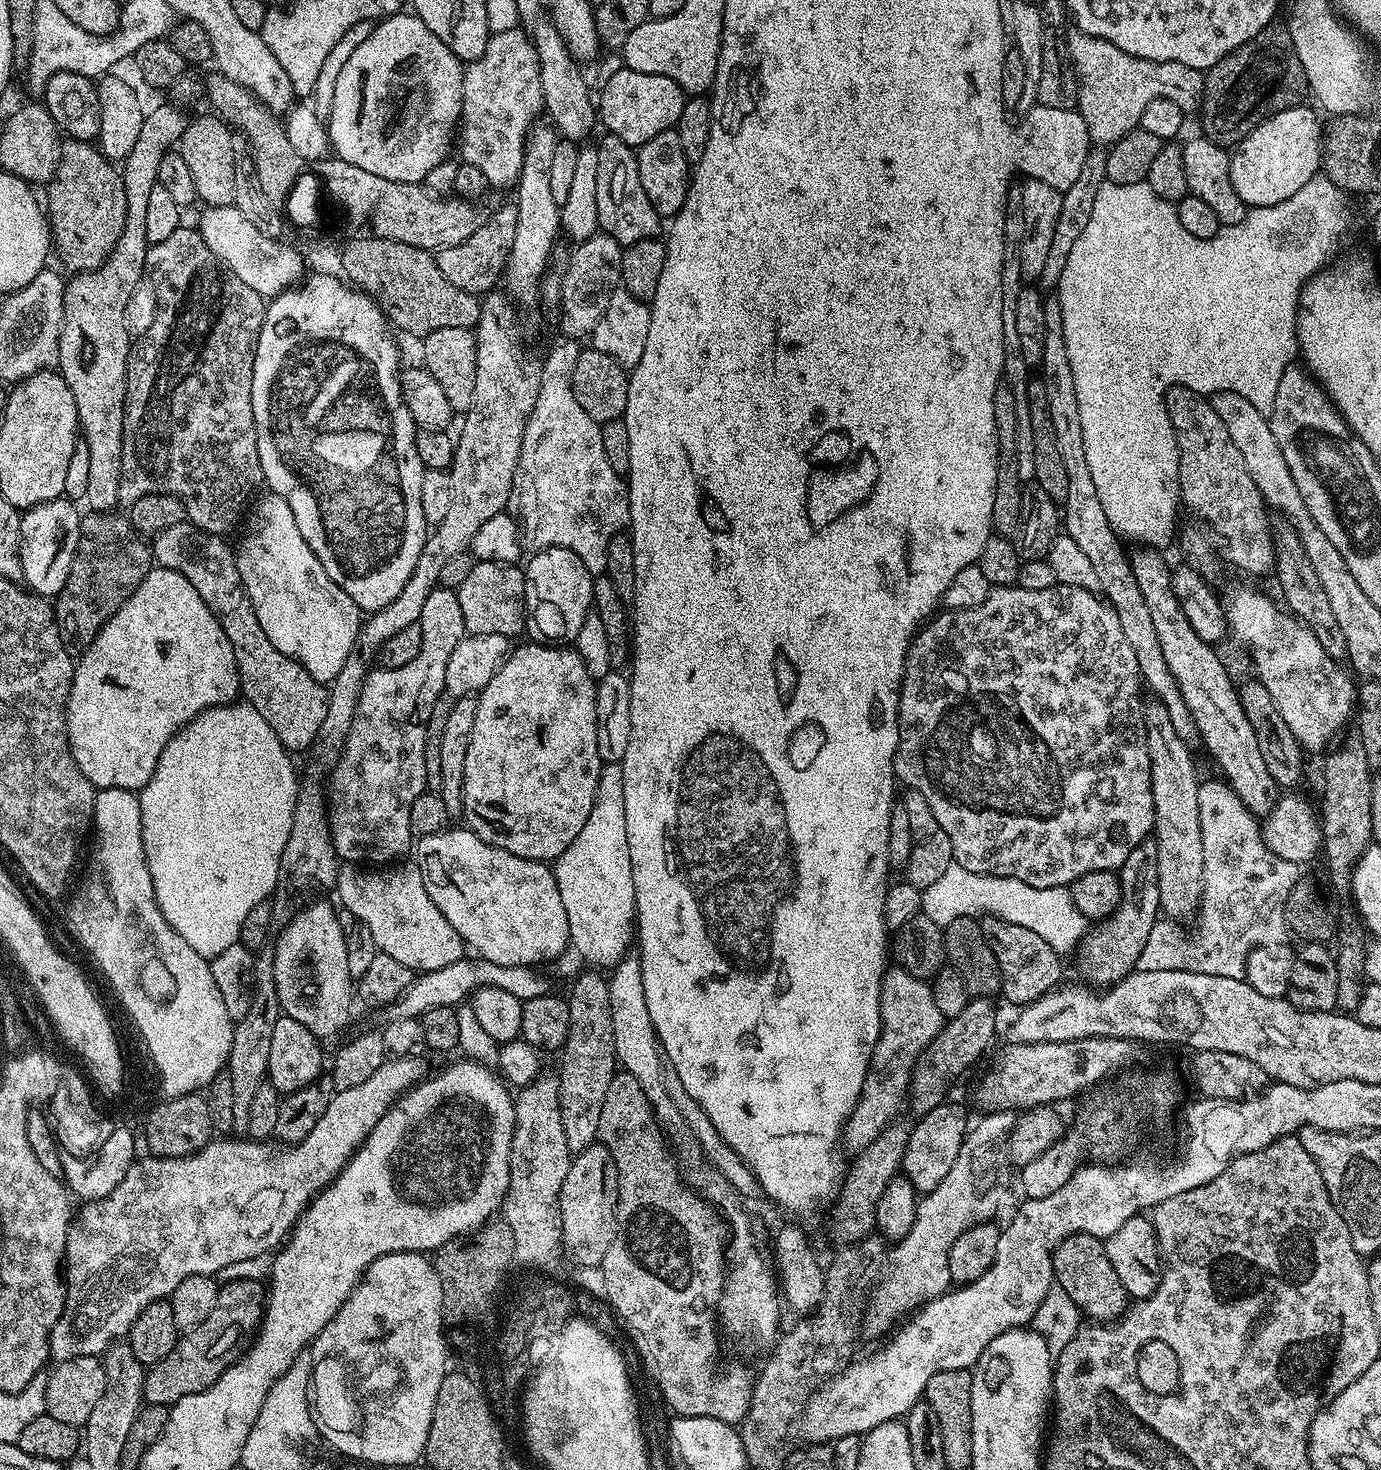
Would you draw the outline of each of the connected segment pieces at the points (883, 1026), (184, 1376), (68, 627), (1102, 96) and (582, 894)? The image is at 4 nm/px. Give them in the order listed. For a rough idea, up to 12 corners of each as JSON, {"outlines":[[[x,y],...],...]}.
{"outlines":[[[885,971],[880,1037],[842,1144],[858,1154],[897,1119],[946,1018],[931,983]],[[230,1281],[214,1310],[144,1373],[144,1404],[171,1406],[224,1373],[257,1331],[266,1288]],[[89,511],[55,597],[68,651],[94,642],[154,566],[127,515]],[[1067,33],[1076,108],[1096,146],[1154,98],[1200,107],[1204,72]],[[620,764],[554,861],[570,944],[611,970],[636,924]]]}

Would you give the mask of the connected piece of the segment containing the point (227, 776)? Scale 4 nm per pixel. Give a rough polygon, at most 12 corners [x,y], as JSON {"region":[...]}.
{"region":[[252,704],[198,713],[138,793],[200,956],[275,893],[296,768]]}

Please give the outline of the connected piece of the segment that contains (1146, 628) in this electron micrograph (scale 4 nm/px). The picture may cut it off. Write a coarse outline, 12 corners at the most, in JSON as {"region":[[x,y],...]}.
{"region":[[1044,300],[1038,371],[1068,475],[1063,531],[1094,565],[1140,679],[1194,729],[1082,446],[1062,306]]}

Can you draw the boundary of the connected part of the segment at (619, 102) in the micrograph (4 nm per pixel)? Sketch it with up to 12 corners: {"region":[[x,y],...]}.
{"region":[[620,66],[598,92],[599,123],[633,150],[673,131],[674,78]]}

